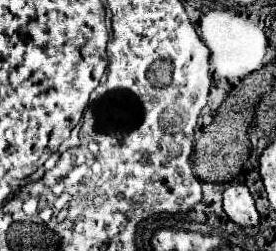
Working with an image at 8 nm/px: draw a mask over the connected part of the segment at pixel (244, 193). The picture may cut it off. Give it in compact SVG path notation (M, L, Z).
M232 184L224 190L224 212L228 218L240 226L254 226L258 224L260 216L254 208L254 198L246 184Z

